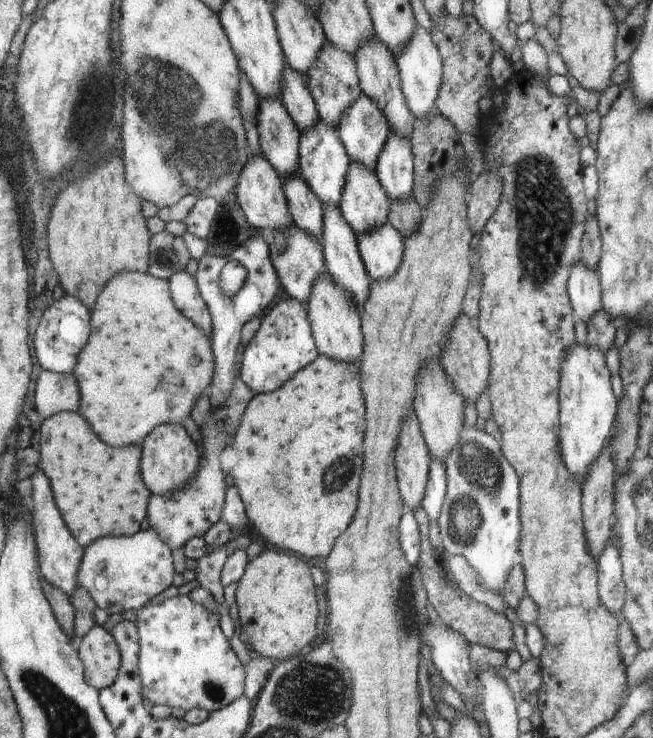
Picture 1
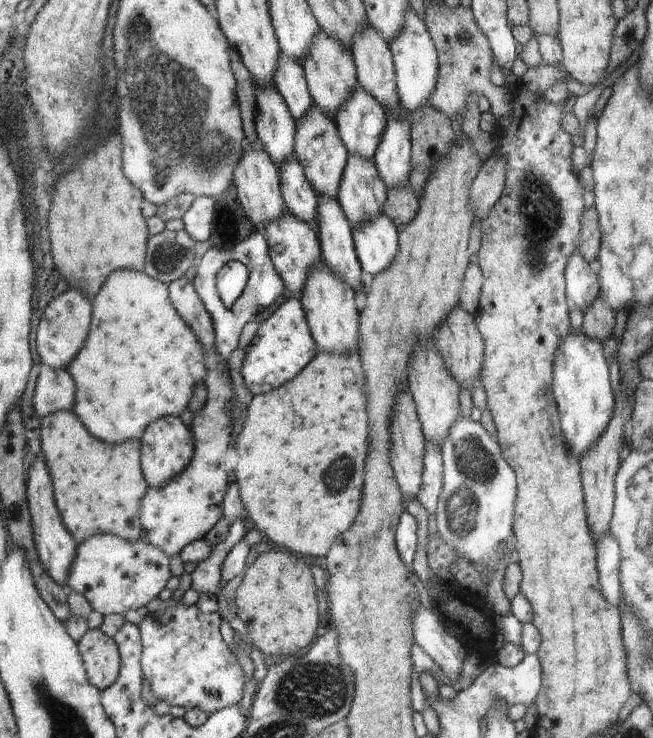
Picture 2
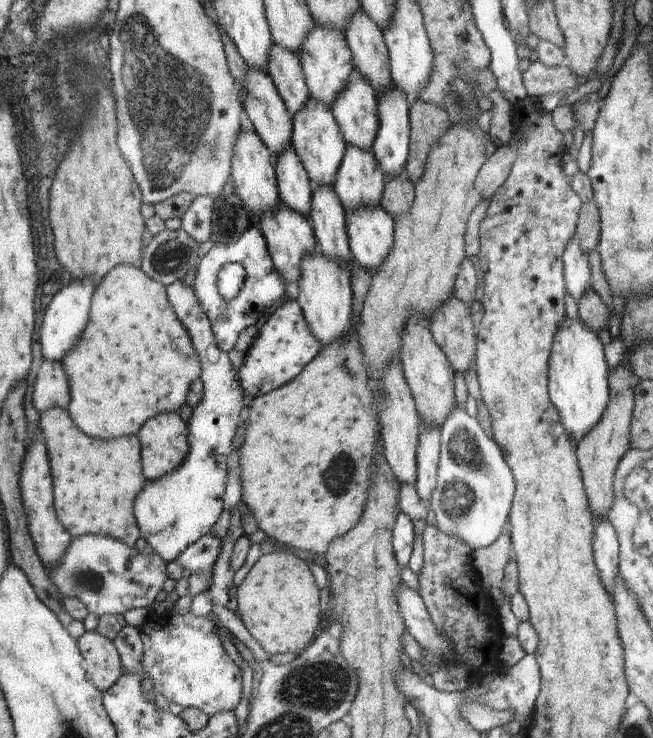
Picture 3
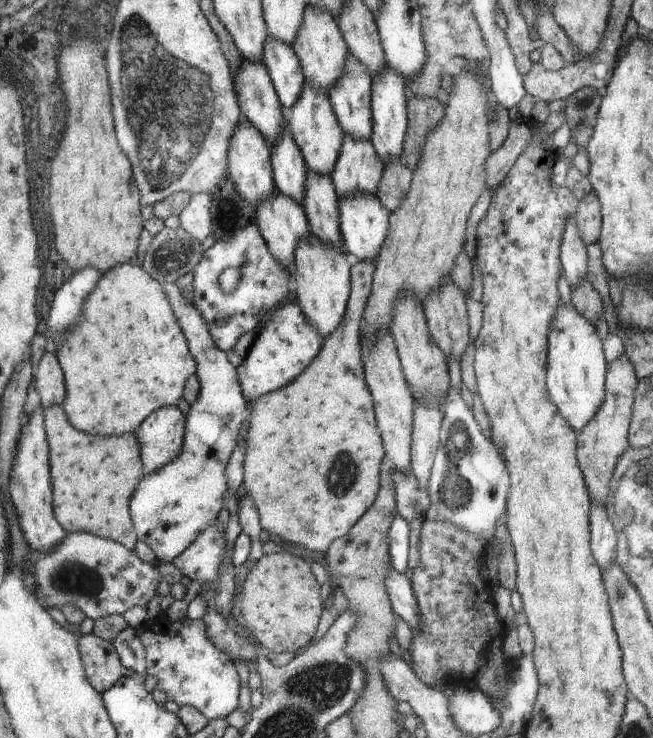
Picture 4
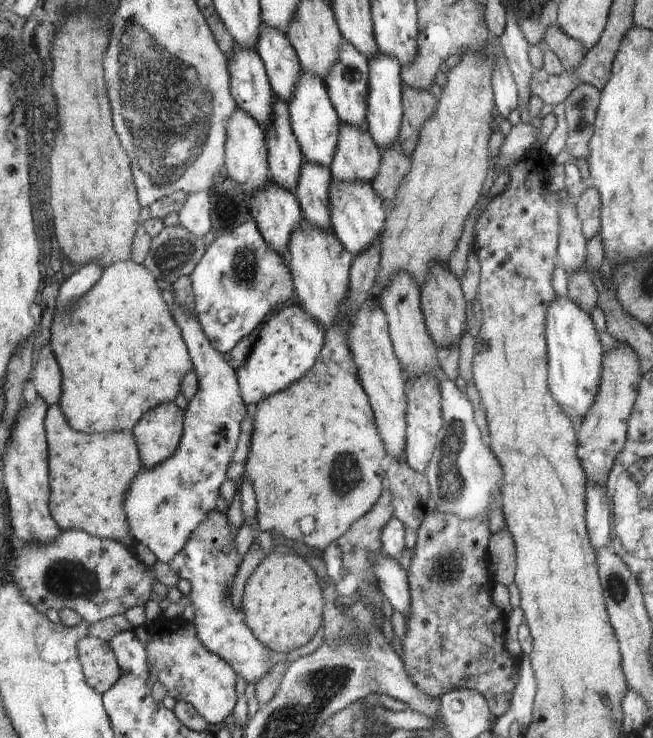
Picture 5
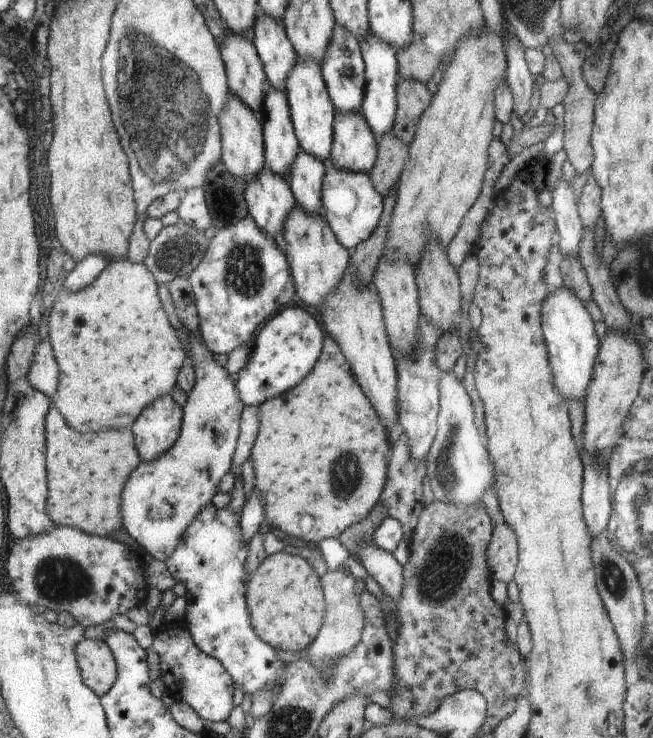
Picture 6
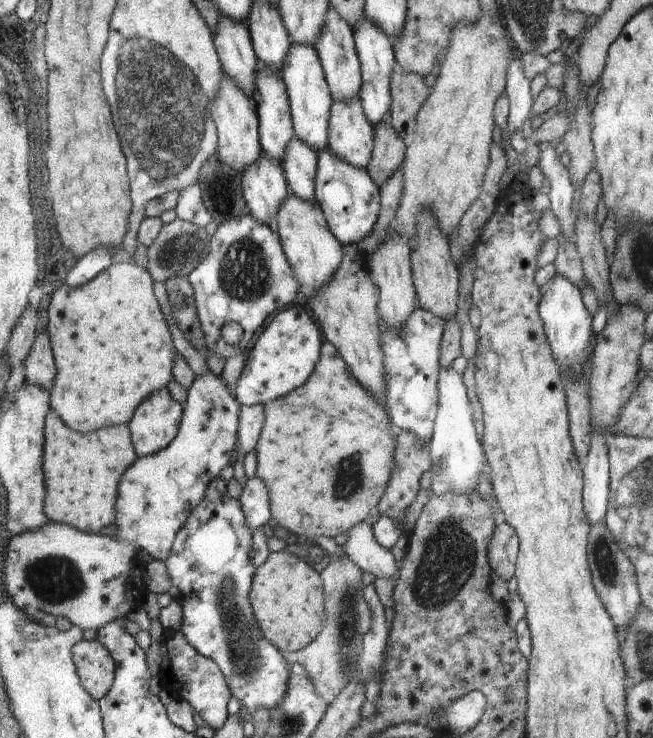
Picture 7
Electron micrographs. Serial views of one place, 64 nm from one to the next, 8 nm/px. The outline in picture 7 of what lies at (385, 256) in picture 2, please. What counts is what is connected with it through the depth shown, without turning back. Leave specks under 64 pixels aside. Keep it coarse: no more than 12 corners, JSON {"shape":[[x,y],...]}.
{"shape":[[315,153],[314,202],[341,245],[371,234],[382,203],[366,169]]}

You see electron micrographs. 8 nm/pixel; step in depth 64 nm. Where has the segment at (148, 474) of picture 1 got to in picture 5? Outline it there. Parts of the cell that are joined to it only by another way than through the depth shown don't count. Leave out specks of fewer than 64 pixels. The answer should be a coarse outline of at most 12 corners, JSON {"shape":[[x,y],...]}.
{"shape":[[164,402],[136,428],[143,468],[175,454],[182,410]]}

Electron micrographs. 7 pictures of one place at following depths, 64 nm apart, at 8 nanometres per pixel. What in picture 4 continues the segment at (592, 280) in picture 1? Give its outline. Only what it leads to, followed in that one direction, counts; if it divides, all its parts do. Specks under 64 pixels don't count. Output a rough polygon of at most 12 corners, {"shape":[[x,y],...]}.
{"shape":[[576,220],[564,228],[564,278],[574,288],[588,272],[587,250]]}

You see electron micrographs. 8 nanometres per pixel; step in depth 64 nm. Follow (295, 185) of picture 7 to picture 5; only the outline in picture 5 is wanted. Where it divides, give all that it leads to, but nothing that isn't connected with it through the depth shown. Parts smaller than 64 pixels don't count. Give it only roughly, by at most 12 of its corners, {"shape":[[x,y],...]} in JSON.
{"shape":[[306,160],[296,192],[308,223],[331,228],[331,173]]}

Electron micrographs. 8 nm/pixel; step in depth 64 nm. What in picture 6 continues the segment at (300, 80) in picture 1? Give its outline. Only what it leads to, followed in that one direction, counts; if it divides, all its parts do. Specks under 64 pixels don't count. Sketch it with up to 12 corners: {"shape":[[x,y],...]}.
{"shape":[[259,14],[251,37],[268,82],[285,94],[297,55],[283,22]]}

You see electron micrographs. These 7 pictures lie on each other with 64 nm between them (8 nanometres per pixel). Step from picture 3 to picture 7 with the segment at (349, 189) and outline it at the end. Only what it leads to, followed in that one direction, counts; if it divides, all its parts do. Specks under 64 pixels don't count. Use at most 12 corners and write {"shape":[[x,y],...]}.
{"shape":[[360,96],[334,100],[328,124],[332,154],[366,169],[375,129]]}

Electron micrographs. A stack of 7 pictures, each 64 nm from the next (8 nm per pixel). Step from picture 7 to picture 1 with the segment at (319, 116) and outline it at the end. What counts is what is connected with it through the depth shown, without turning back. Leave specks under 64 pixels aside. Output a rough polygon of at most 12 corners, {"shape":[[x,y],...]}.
{"shape":[[319,119],[300,132],[298,174],[340,207],[351,157]]}

